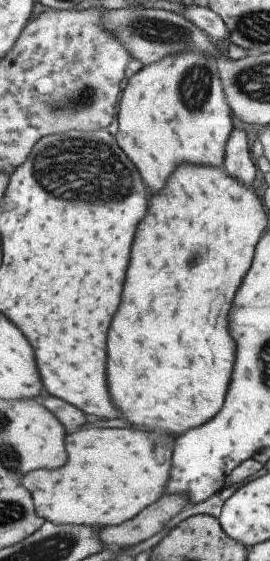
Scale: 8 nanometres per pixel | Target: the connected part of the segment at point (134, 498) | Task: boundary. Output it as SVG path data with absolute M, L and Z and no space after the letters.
M85 428L65 434L66 462L57 469L36 469L19 480L31 496L34 514L55 525L107 527L130 520L164 492L174 438L157 432Z

